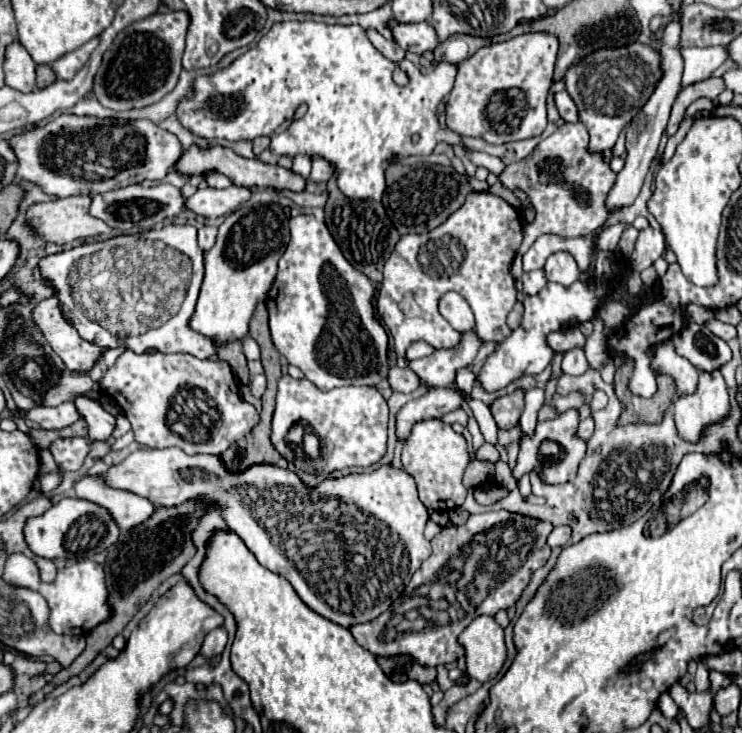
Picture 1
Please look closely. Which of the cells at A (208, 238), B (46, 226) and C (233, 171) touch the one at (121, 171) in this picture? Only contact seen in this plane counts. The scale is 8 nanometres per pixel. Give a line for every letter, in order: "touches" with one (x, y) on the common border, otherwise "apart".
A: apart
B: touches (74, 195)
C: touches (177, 159)

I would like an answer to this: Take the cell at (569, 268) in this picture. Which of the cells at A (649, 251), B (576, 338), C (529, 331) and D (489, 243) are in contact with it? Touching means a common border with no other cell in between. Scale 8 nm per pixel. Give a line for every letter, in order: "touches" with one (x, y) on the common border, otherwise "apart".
A: apart
B: apart
C: touches (564, 284)
D: apart

